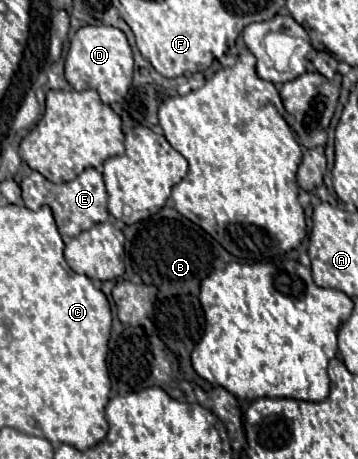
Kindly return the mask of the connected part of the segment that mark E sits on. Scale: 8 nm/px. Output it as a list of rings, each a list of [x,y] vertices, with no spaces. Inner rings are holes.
[[[86,168],[80,176],[76,176],[72,182],[66,182],[66,184],[44,182],[44,184],[38,184],[38,186],[40,186],[40,192],[44,194],[44,202],[52,208],[58,226],[60,226],[60,216],[66,214],[66,232],[60,232],[60,234],[78,236],[80,232],[92,228],[94,224],[106,222],[108,216],[110,216],[108,208],[106,208],[108,194],[106,194],[106,188],[104,188],[104,180],[102,180],[102,174],[94,168]]]

